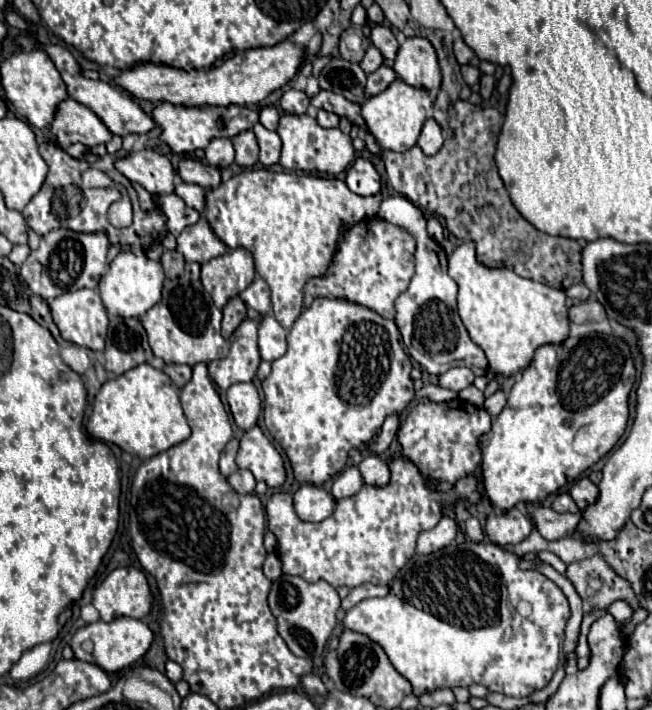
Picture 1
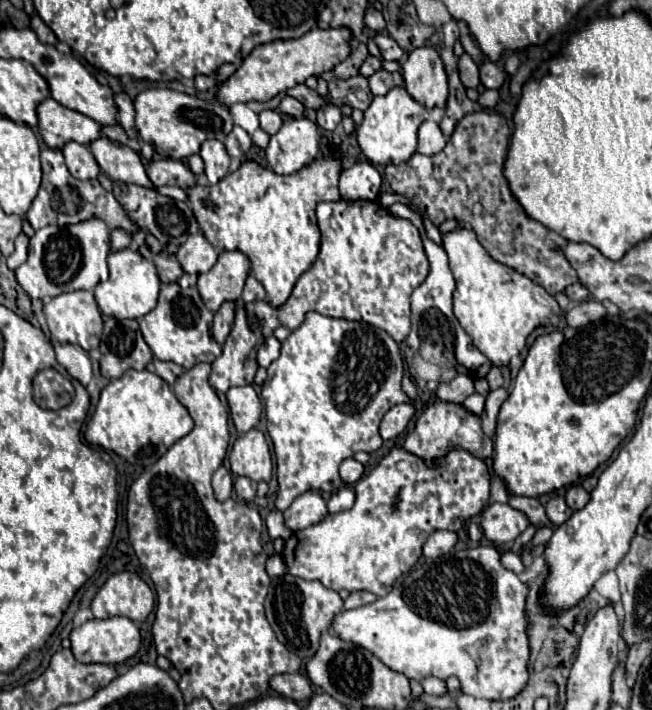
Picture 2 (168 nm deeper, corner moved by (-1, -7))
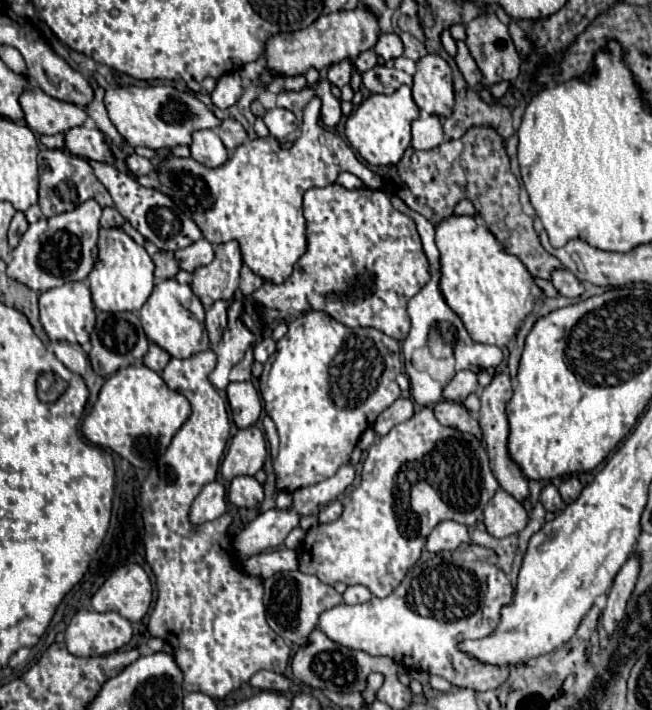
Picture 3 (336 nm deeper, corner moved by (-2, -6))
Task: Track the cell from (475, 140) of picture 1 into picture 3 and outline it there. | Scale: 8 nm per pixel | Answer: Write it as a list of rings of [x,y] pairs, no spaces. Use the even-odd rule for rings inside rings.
[[[469,128],[463,138],[447,140],[425,152],[409,146],[403,158],[391,168],[391,190],[411,210],[423,214],[435,226],[453,214],[453,208],[459,200],[469,198],[505,250],[509,242],[509,252],[515,254],[533,276],[549,278],[551,270],[561,268],[561,262],[547,254],[541,246],[539,234],[533,228],[533,218],[521,210],[519,182],[511,174],[509,156],[501,136],[493,128]]]

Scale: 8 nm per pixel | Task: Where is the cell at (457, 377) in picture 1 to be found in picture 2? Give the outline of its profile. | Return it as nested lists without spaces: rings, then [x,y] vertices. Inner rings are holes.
[[[464,373],[456,375],[452,381],[440,383],[436,389],[436,397],[448,403],[462,403],[472,393],[474,393],[474,379]]]

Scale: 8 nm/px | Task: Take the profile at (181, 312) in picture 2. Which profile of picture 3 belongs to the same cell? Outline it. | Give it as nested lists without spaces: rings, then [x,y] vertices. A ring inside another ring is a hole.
[[[167,278],[165,282],[155,284],[153,294],[139,310],[139,318],[147,338],[175,358],[189,358],[209,348],[209,338],[203,328],[203,306],[193,290],[189,286],[181,286],[175,278]]]

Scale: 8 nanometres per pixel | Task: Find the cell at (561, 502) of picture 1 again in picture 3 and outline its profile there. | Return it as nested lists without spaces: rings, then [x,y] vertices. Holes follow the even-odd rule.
[[[547,484],[543,490],[541,490],[541,504],[545,506],[545,510],[549,512],[559,512],[565,508],[561,496],[559,496],[559,490],[553,486],[553,484]]]

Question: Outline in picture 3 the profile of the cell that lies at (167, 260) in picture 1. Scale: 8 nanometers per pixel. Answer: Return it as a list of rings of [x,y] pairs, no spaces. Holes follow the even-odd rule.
[[[159,250],[157,254],[153,254],[153,262],[155,262],[155,278],[157,280],[173,278],[179,272],[179,264],[177,264],[173,252]]]

